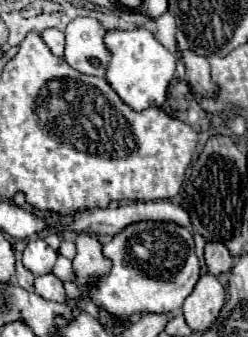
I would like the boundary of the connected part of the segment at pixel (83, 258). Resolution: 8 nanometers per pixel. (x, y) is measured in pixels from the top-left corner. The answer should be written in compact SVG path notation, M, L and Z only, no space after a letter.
M84 233L76 237L78 253L72 265L78 277L80 289L84 289L84 283L88 283L92 275L104 275L104 271L108 271L108 263L104 263L104 255L100 255L100 247L102 243L96 239L96 235Z

